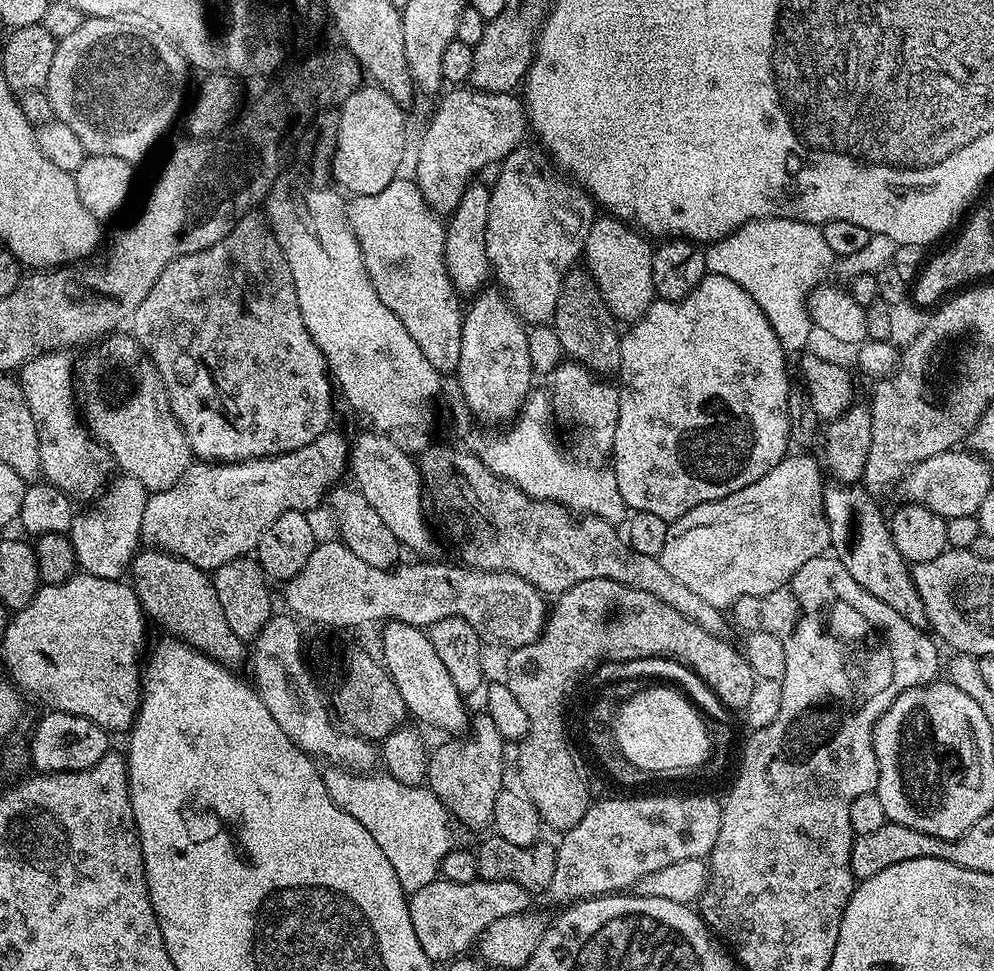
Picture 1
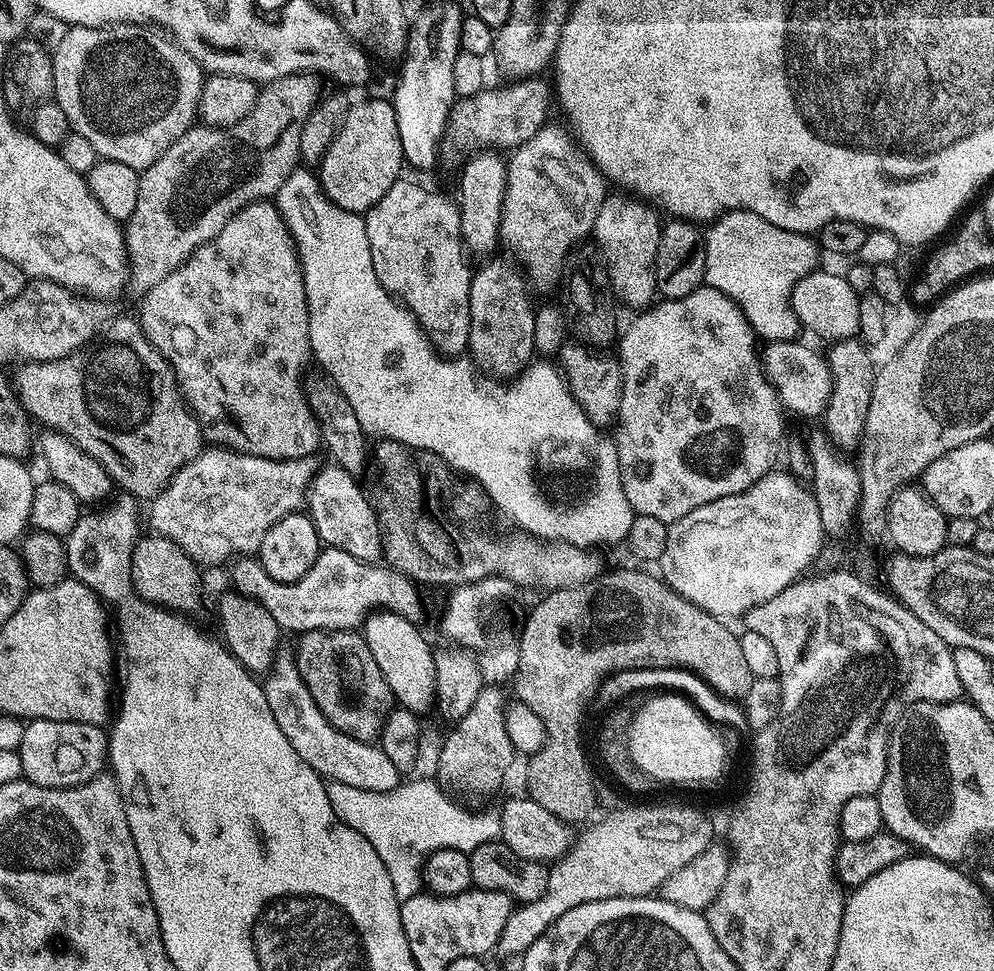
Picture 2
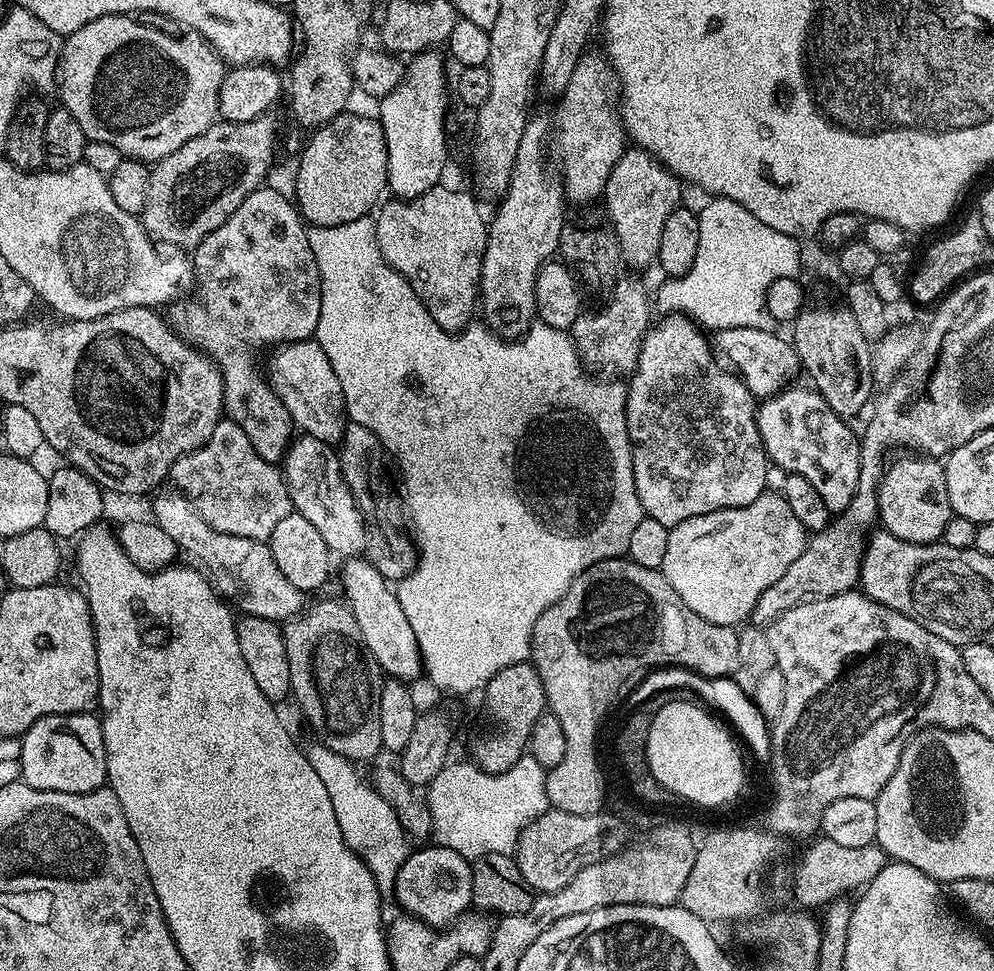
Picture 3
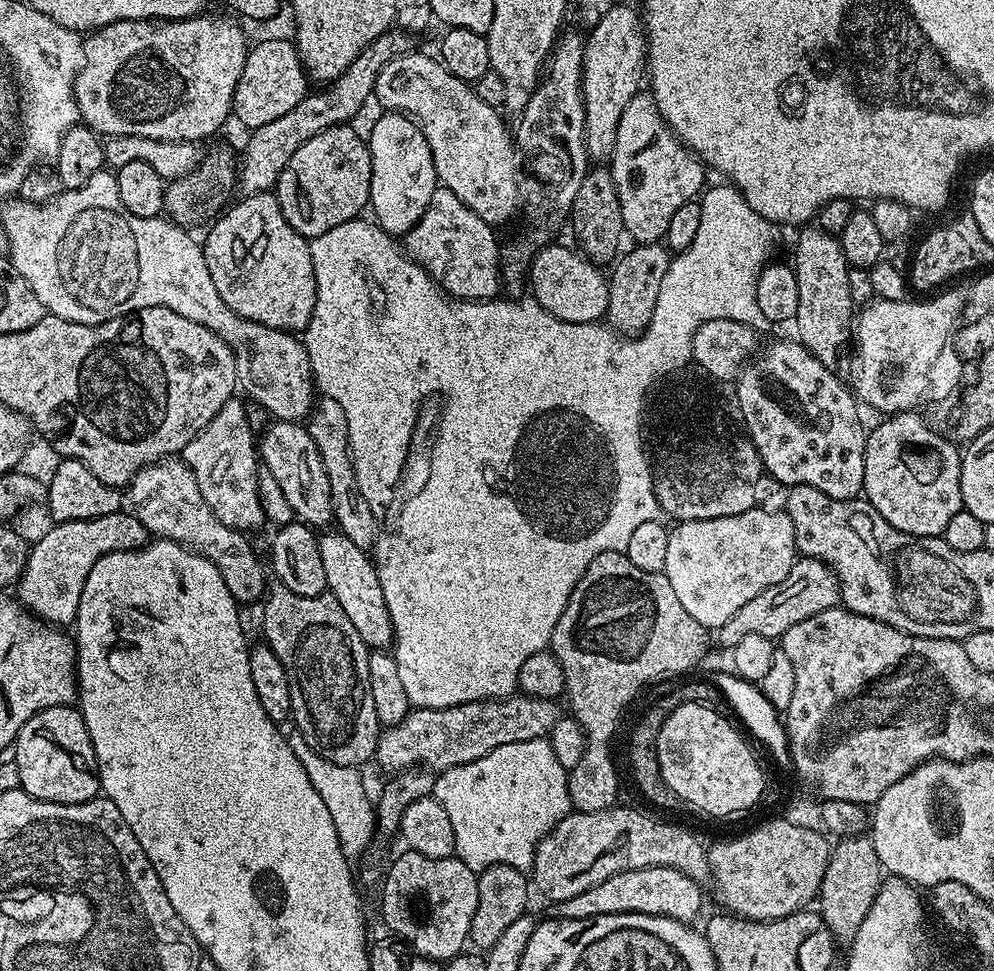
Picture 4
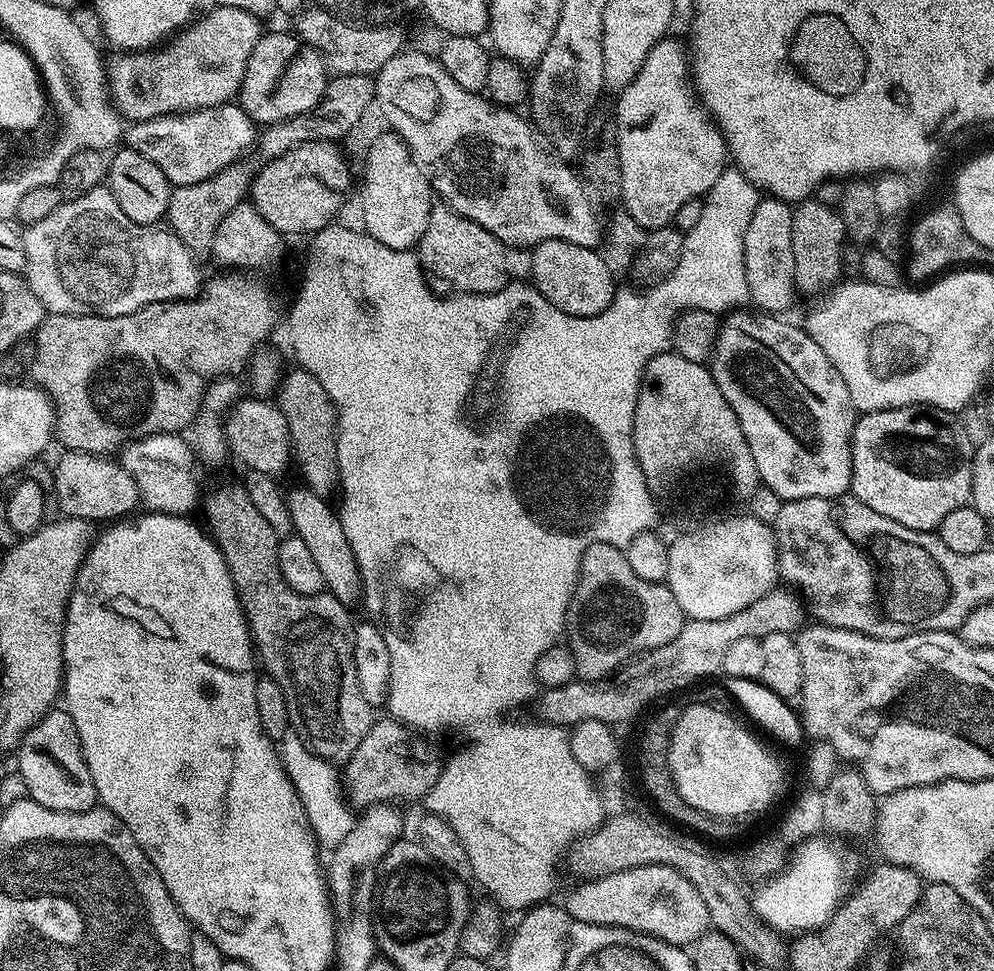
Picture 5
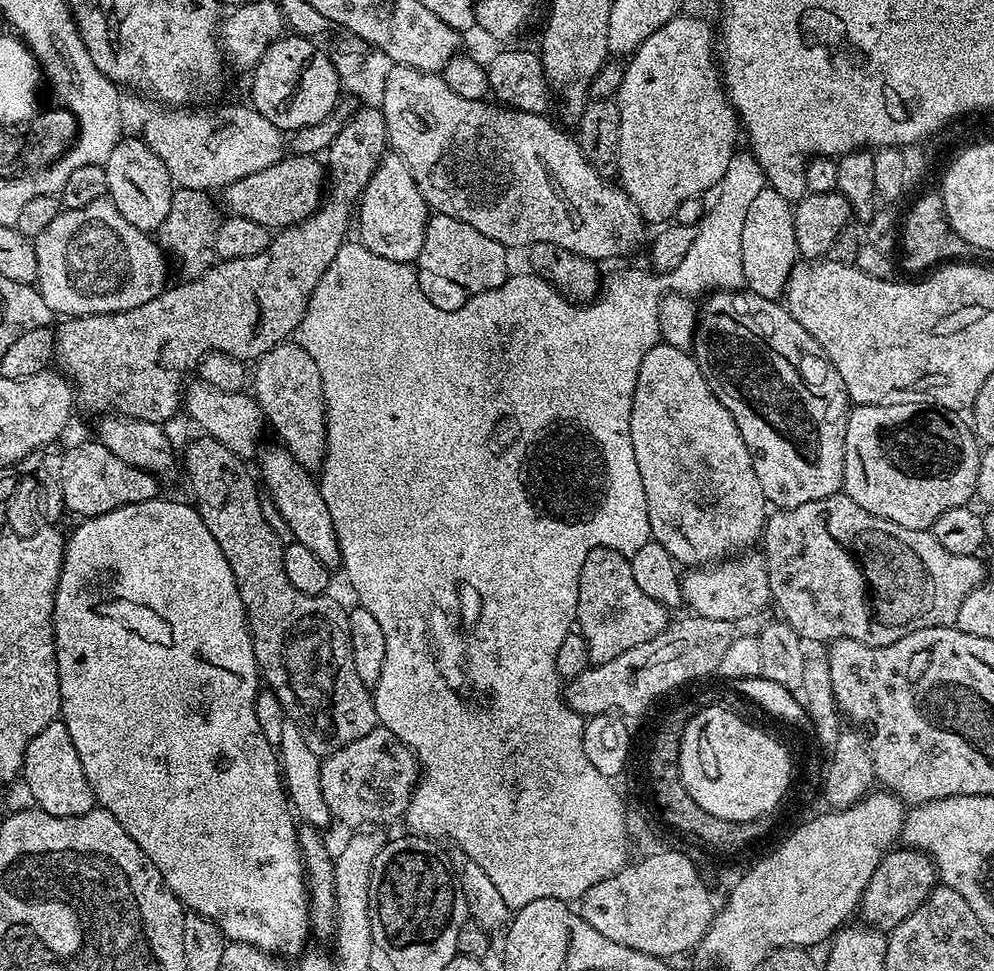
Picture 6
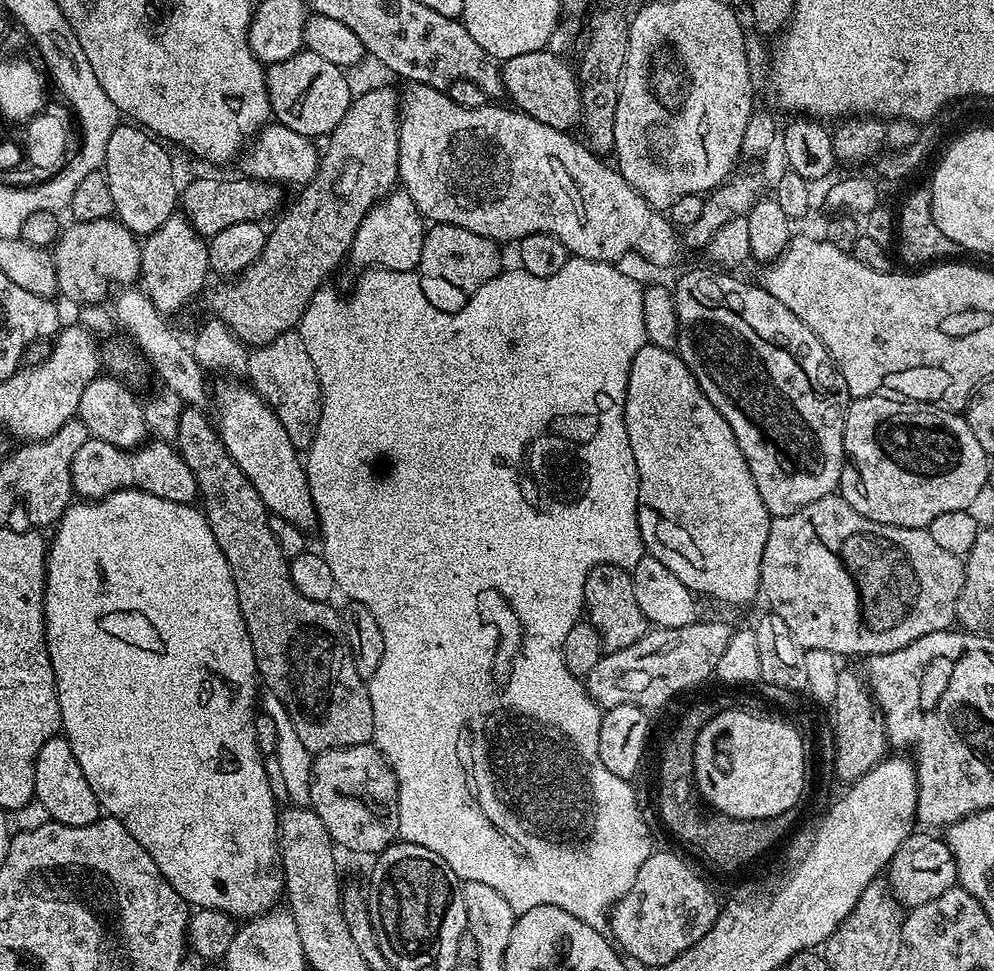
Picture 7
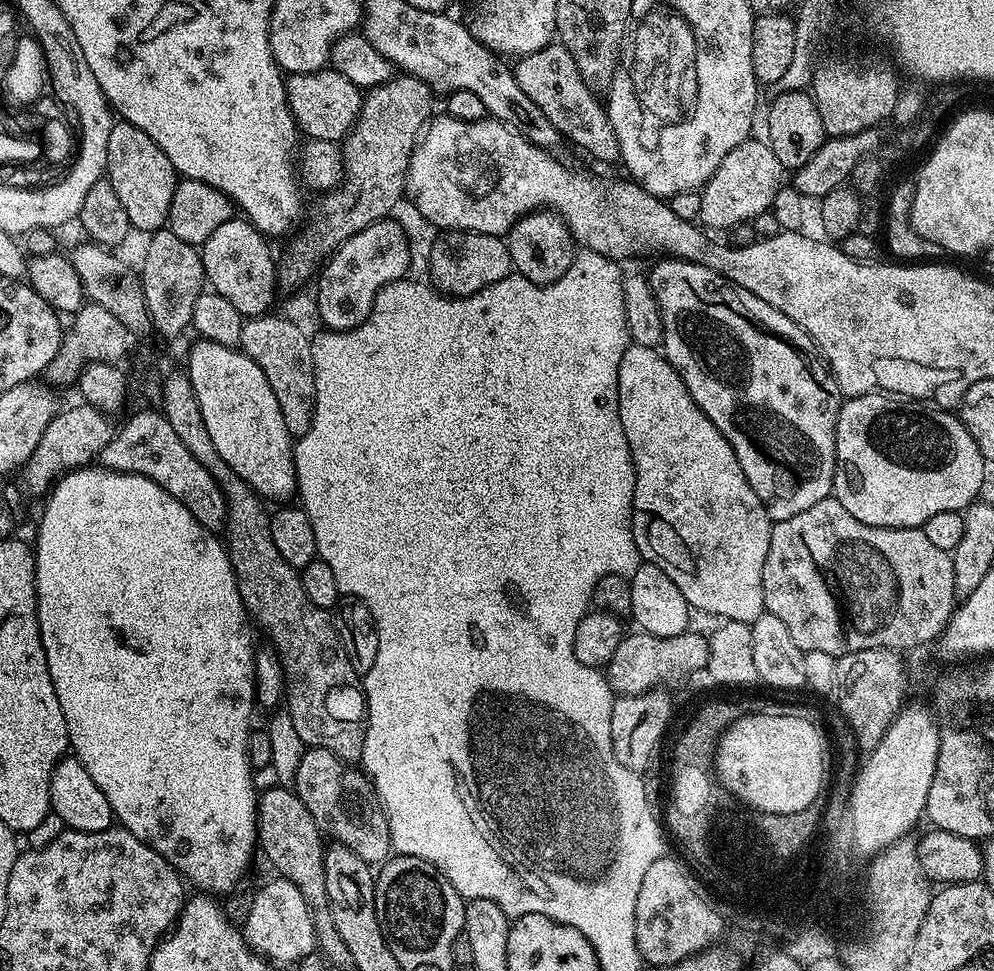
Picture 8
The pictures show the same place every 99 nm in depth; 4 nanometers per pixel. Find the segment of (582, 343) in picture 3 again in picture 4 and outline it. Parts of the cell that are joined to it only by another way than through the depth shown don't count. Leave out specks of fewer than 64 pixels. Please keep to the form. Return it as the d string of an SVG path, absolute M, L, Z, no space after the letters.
M663 243L639 244L632 248L628 252L626 250L611 267L605 312L608 326L627 336L637 335L647 328L671 260L670 252Z

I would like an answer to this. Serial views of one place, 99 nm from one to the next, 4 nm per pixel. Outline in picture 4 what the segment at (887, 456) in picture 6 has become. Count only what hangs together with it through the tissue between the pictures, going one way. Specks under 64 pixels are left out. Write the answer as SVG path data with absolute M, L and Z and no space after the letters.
M915 411L898 412L889 415L876 429L867 433L864 441L864 490L863 495L866 497L867 503L874 506L874 510L878 510L878 514L882 514L882 518L886 518L886 522L890 522L890 526L894 526L898 530L902 530L906 534L914 534L915 536L939 536L943 537L946 525L950 523L950 518L954 518L954 514L962 511L964 503L962 502L962 486L960 479L962 478L962 466L960 465L961 449L951 439L947 440L940 432L935 432L926 421L923 420Z

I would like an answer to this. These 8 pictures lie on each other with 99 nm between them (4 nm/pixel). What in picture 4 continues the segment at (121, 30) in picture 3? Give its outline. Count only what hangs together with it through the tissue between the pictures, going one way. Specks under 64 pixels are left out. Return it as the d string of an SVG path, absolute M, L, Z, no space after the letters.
M197 14L186 20L168 20L155 23L148 20L119 20L107 24L105 28L98 28L83 41L84 58L80 61L80 70L76 73L76 105L80 111L80 120L87 124L93 132L101 137L109 136L137 136L138 138L154 138L166 142L204 142L207 136L212 135L223 126L232 116L232 99L234 90L238 86L238 78L242 78L242 66L246 66L246 58L250 47L250 40L244 37L244 32L236 24L223 20L220 16L204 16Z

